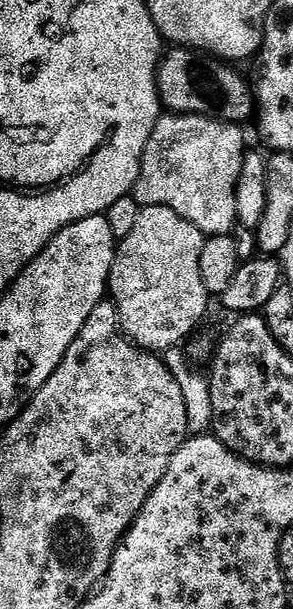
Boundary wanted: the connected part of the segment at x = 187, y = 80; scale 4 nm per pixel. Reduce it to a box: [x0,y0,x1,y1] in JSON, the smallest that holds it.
[156,45,254,125]

